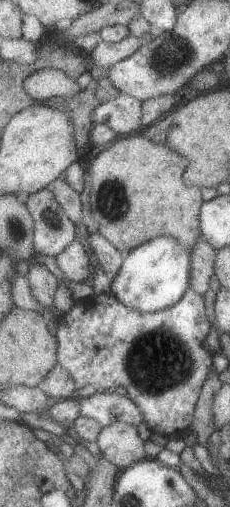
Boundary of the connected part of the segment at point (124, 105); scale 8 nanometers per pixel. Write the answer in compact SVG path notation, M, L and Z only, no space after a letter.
M123 93L114 99L102 101L93 111L95 123L106 124L117 137L134 134L142 129L141 103Z

